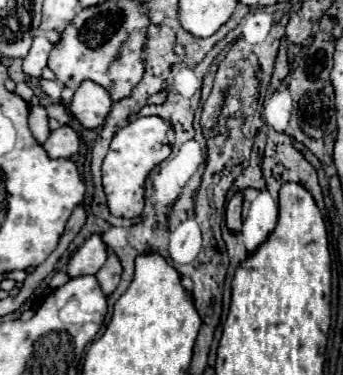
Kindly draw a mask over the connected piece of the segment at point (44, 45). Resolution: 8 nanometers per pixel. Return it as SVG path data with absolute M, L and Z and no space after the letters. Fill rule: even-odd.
M41 34L35 36L31 50L23 60L23 72L29 74L29 76L39 78L41 70L47 66L47 56L49 56L51 48L53 48L53 44L45 36L41 36Z

